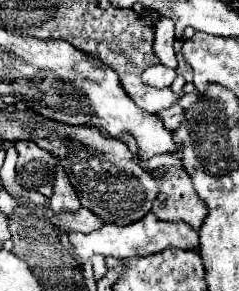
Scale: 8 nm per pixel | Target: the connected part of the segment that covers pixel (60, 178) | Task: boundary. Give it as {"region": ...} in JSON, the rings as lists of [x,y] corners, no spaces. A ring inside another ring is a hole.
{"region":[[[59,161],[55,163],[55,181],[53,181],[53,195],[49,199],[49,207],[59,213],[59,211],[77,211],[81,207],[71,183],[67,181],[67,173],[63,173],[63,167]]]}

